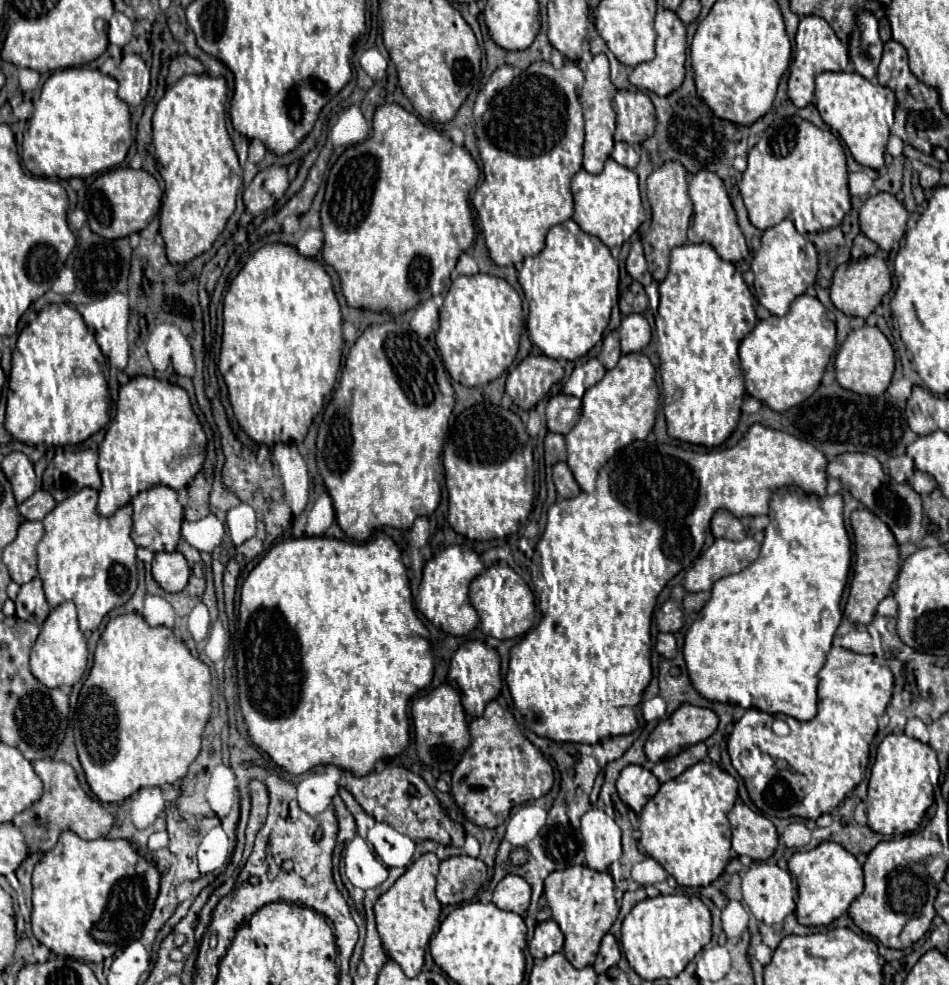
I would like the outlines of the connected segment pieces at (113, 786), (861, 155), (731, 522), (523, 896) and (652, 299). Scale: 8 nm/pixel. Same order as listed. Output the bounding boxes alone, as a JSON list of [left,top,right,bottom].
[[74,613,212,803],[816,73,896,169],[712,511,746,539],[492,875,532,915],[645,280,659,314]]

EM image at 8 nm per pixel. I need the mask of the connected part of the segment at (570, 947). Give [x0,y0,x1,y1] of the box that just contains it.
[544,865,618,969]

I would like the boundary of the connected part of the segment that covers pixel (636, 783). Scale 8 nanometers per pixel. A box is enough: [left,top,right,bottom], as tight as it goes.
[616,765,660,815]

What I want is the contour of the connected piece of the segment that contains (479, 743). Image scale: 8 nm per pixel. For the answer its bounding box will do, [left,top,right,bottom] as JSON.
[452,701,554,827]

